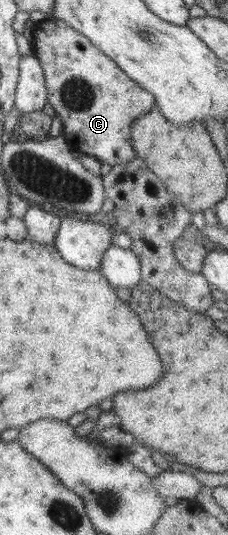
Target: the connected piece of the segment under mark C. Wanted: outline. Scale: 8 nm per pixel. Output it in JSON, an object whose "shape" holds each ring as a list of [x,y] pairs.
{"shape":[[[52,17],[34,22],[33,53],[40,60],[43,67],[46,89],[48,90],[47,103],[55,109],[55,113],[61,117],[63,123],[62,136],[66,143],[70,144],[75,153],[92,155],[102,164],[126,165],[138,158],[134,146],[132,146],[132,123],[146,111],[156,106],[154,96],[146,91],[138,83],[134,82],[110,56],[98,50],[94,44],[82,32],[74,29],[66,23],[59,23]]]}

